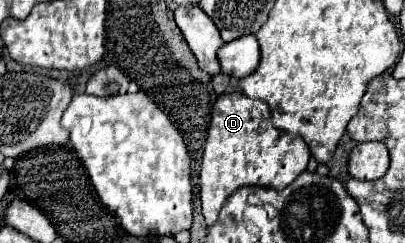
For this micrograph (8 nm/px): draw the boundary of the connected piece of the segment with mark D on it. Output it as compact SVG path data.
M222 94L212 110L212 122L202 156L200 200L206 224L218 220L226 198L242 186L266 186L282 190L292 184L310 160L310 150L298 134L276 130L270 124L270 110L264 100L252 100L244 94Z

